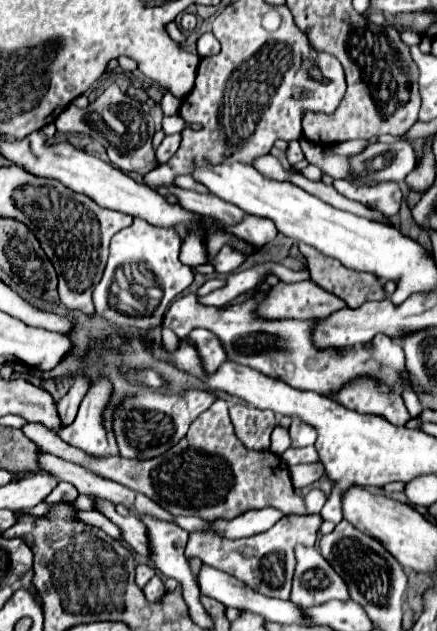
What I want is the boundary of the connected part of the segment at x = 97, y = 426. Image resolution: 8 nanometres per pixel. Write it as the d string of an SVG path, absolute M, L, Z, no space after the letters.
M99 380L85 394L79 414L71 426L53 430L63 442L83 450L93 458L107 456L107 436L103 428L103 410L111 398L111 384L107 380Z

